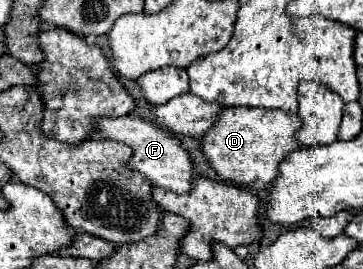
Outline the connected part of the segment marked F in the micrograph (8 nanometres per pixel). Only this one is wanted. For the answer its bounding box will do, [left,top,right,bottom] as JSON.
[94,116,192,194]

